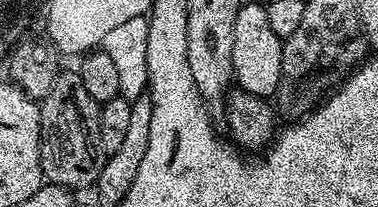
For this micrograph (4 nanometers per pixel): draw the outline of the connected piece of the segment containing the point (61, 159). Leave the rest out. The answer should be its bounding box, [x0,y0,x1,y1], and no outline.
[40,71,106,190]

